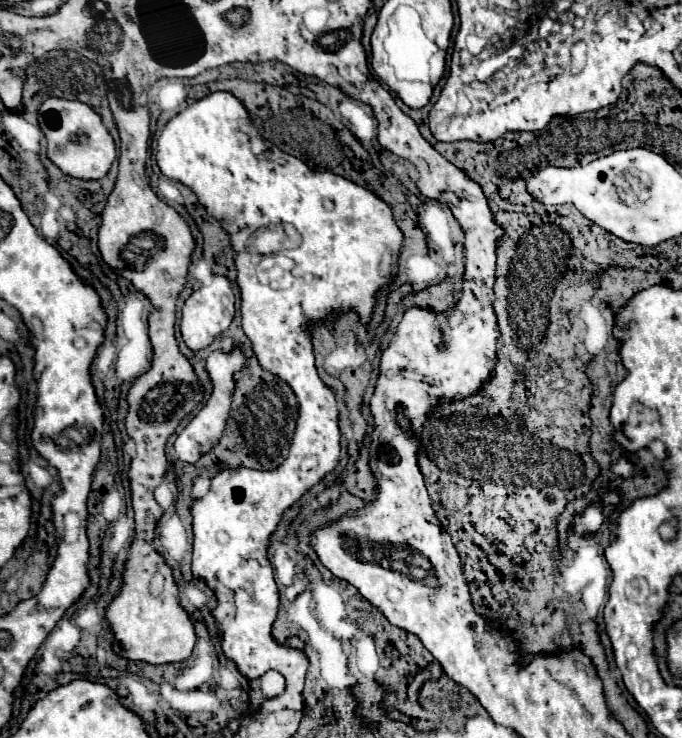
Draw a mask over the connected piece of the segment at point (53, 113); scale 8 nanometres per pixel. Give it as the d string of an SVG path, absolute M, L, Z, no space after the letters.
M50 97L38 111L38 123L46 135L46 155L62 173L76 179L102 179L108 173L116 159L116 145L92 107L80 101Z

